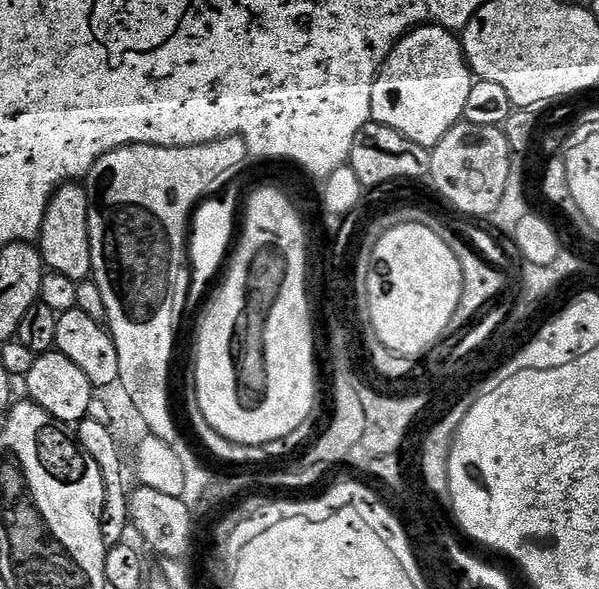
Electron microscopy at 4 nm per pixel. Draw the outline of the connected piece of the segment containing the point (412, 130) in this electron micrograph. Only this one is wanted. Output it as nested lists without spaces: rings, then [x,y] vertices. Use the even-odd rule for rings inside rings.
[[[422,24],[405,34],[381,64],[372,91],[372,120],[382,126],[390,126],[390,130],[398,130],[398,134],[410,138],[410,142],[418,142],[418,146],[431,150],[438,142],[442,142],[442,138],[455,124],[464,120],[466,101],[473,83],[472,69],[464,56],[461,37],[449,28]]]

